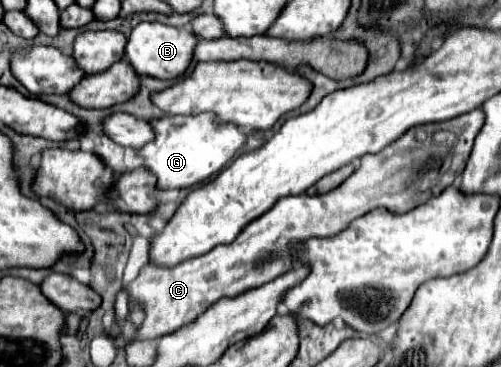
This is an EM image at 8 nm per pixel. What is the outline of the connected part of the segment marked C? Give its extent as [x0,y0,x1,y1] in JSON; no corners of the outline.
[115,113,475,341]

